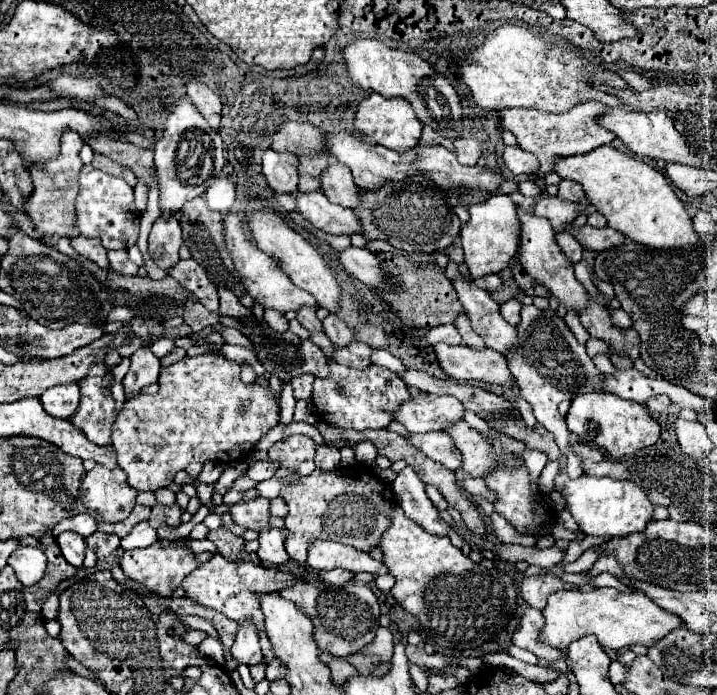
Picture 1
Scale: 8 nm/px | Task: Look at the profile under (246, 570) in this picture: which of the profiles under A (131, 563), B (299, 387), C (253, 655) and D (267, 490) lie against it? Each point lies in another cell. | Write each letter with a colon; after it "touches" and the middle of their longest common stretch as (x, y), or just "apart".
A: touches (190, 573)
B: apart
C: touches (258, 635)
D: apart

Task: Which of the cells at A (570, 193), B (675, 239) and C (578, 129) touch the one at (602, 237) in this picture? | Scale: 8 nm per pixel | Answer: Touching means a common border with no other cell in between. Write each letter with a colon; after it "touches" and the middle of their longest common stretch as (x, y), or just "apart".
A: apart
B: touches (617, 230)
C: apart

